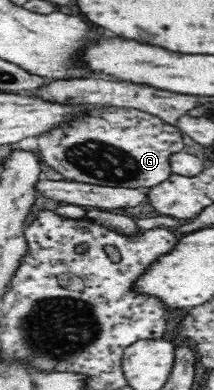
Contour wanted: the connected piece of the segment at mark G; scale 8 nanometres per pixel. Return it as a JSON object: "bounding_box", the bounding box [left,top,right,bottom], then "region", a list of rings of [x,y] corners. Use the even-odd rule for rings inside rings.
{"bounding_box":[37,106,185,189],"region":[[[85,106],[81,117],[37,137],[41,160],[65,179],[119,189],[158,186],[173,173],[170,157],[185,148],[178,127],[142,110],[118,106]]]}

